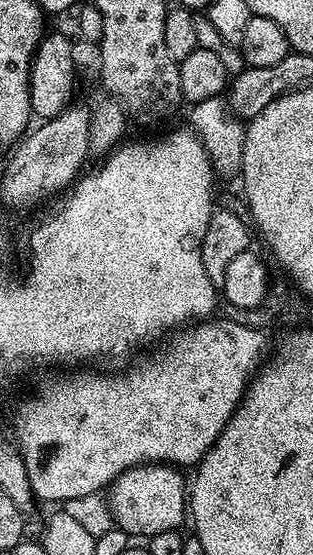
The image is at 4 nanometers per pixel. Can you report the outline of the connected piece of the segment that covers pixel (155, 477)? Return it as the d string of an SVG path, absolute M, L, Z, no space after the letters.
M143 463L121 473L105 495L114 526L130 537L176 530L189 511L189 483L183 475L180 468L166 463Z

